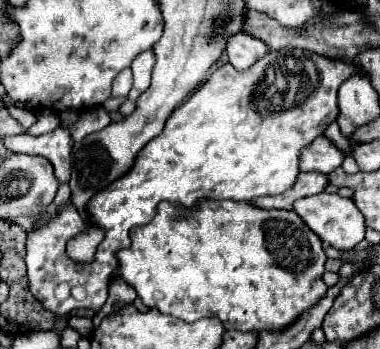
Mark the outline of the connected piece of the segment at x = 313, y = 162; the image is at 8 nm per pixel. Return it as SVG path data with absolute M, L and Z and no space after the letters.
M325 135L317 137L309 147L305 147L305 155L301 155L301 171L331 173L341 163L343 163L341 149Z

